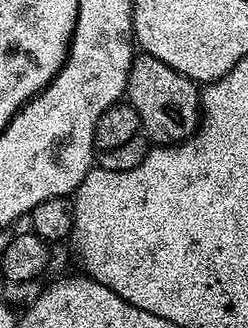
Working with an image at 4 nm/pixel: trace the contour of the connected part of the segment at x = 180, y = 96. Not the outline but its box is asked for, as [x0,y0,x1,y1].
[126,52,202,145]

